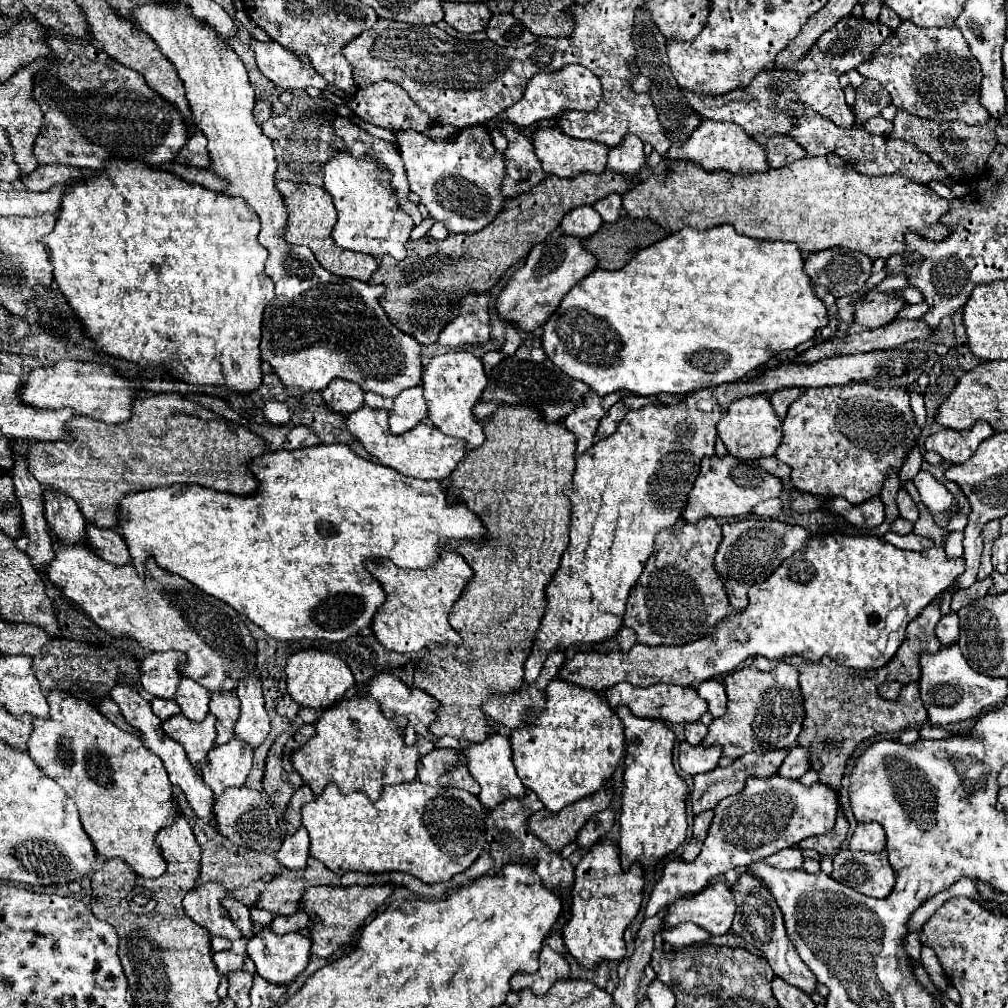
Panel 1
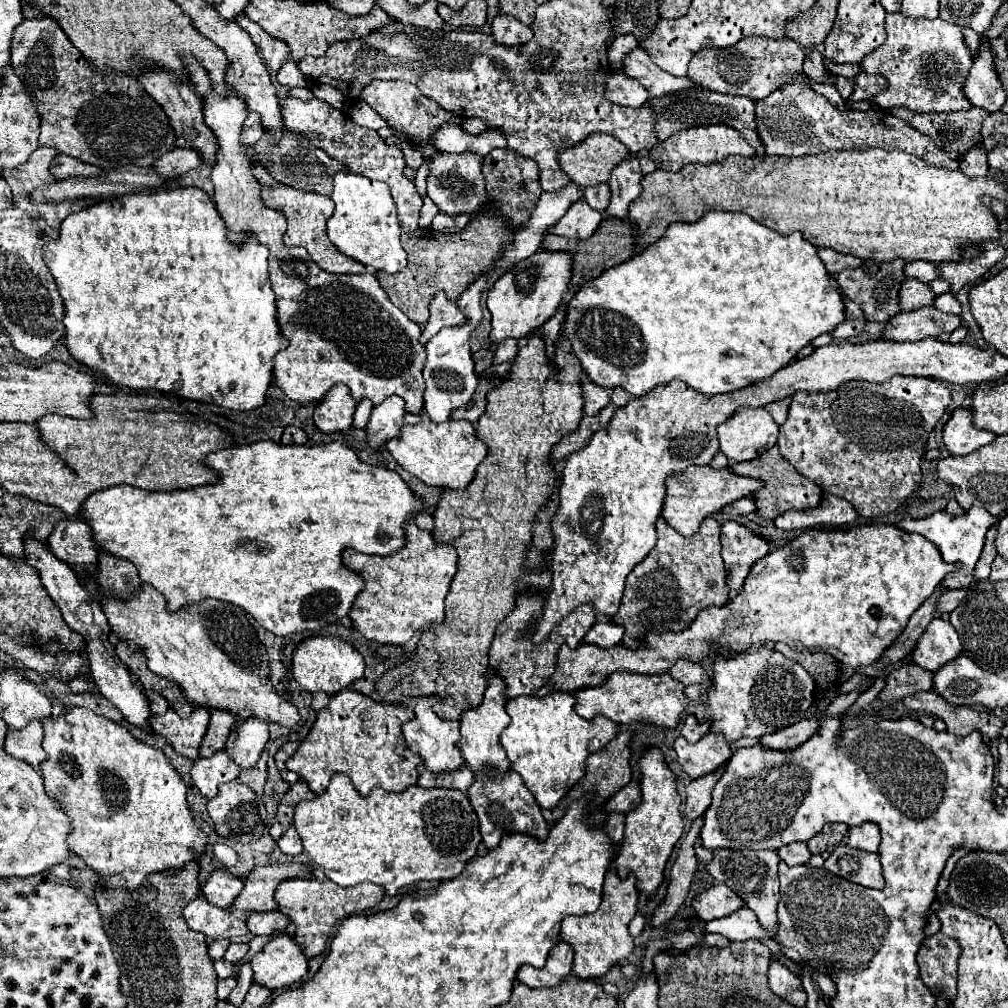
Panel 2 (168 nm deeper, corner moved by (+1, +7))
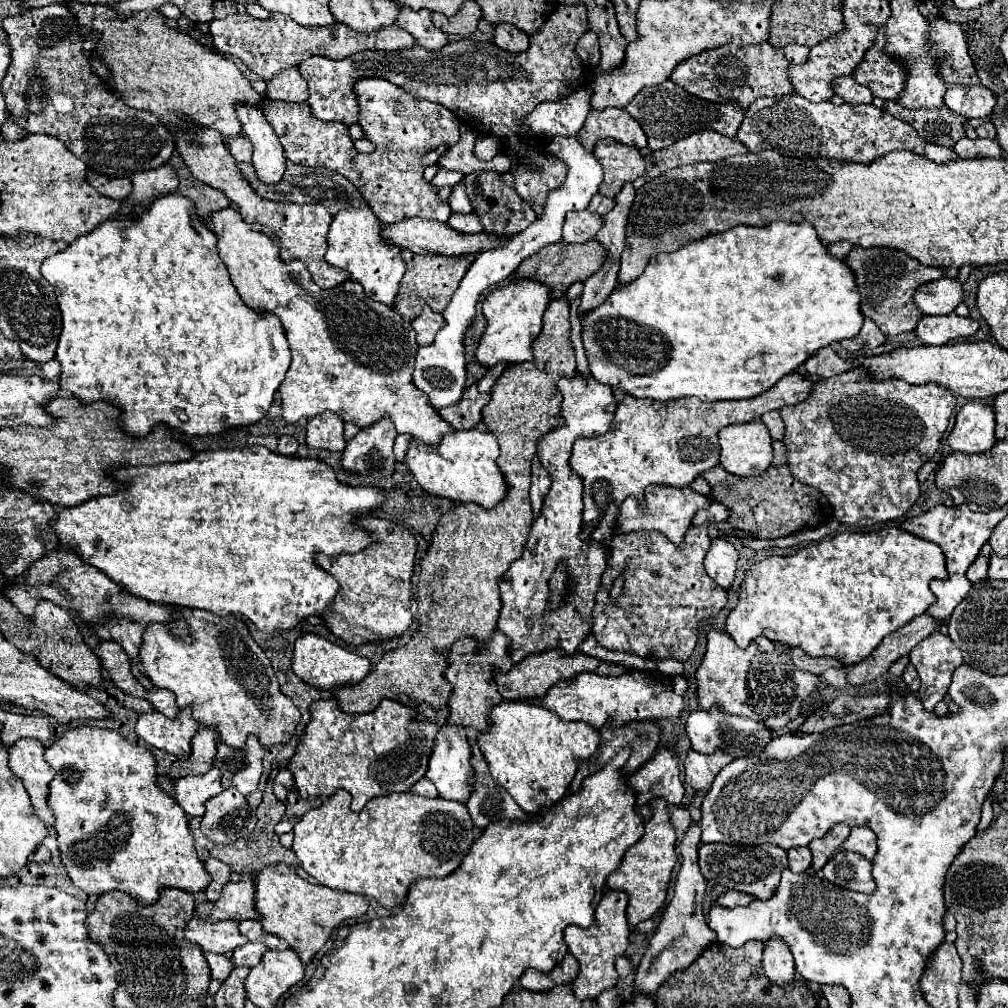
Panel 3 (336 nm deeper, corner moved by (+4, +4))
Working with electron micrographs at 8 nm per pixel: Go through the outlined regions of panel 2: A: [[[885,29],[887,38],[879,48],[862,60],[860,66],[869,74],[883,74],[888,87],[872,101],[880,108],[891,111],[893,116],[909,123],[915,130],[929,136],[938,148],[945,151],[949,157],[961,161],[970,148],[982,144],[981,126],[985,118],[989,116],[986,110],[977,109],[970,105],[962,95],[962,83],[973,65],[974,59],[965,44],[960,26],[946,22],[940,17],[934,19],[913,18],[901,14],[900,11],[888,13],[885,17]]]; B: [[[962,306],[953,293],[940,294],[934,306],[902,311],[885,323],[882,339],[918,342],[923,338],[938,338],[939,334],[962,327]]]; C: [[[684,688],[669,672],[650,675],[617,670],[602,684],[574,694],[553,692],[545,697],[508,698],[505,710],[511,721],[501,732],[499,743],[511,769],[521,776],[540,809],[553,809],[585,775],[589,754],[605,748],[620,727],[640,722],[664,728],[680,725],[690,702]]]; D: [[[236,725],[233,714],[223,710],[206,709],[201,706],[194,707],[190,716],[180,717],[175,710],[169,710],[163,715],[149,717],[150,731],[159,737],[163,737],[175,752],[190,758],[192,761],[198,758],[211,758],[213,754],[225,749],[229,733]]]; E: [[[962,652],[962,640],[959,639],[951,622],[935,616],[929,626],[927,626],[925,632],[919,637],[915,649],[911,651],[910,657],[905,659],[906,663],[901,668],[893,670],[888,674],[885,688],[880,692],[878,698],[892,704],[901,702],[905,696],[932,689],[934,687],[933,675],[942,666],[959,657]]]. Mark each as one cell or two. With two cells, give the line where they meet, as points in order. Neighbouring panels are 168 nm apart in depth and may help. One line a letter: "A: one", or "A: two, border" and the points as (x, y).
A: two, border (972, 106), (954, 111), (935, 112), (919, 112), (903, 106), (891, 107), (889, 109)
B: two, border (933, 307), (947, 312), (960, 315)
C: two, border (574, 694), (574, 709), (582, 717), (591, 719), (597, 715), (604, 715), (620, 726)
D: two, border (208, 709), (208, 724), (199, 744), (198, 751), (200, 757)
E: two, border (906, 663), (911, 662), (925, 667), (933, 674)

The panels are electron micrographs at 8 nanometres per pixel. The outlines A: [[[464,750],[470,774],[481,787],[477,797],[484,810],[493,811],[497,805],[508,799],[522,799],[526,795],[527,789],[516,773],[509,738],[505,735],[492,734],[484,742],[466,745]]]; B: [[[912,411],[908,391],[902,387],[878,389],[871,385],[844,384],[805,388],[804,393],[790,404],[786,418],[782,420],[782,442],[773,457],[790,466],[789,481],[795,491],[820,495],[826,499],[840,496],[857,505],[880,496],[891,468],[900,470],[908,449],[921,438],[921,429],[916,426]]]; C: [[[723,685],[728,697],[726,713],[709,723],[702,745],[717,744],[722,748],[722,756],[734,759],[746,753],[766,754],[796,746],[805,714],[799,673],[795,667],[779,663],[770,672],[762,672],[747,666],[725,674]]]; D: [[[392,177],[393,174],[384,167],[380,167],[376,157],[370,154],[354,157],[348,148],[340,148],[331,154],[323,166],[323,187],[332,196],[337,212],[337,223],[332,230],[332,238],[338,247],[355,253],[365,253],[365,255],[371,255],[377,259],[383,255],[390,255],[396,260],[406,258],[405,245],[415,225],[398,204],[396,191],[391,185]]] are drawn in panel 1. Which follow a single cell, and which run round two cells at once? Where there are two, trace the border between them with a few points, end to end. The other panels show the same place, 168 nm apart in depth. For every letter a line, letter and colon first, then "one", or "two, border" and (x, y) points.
A: one
B: one
C: one
D: one

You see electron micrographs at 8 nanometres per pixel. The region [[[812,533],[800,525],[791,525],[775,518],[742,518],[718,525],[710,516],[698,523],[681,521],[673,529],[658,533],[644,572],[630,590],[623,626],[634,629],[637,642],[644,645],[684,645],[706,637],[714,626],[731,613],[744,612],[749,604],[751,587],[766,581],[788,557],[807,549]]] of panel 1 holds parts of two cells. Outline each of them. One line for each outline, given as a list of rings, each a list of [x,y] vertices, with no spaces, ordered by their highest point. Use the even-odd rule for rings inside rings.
[[[710,516],[698,523],[681,521],[673,529],[658,533],[644,572],[630,590],[623,618],[623,626],[634,629],[637,642],[644,645],[684,645],[706,637],[714,626],[731,613],[731,605],[724,583],[714,568],[714,558],[722,541],[721,525]]]
[[[742,518],[721,526],[722,541],[714,558],[714,568],[721,581],[734,612],[744,612],[749,604],[751,587],[766,581],[788,557],[807,549],[812,533],[800,525],[791,525],[775,518]]]

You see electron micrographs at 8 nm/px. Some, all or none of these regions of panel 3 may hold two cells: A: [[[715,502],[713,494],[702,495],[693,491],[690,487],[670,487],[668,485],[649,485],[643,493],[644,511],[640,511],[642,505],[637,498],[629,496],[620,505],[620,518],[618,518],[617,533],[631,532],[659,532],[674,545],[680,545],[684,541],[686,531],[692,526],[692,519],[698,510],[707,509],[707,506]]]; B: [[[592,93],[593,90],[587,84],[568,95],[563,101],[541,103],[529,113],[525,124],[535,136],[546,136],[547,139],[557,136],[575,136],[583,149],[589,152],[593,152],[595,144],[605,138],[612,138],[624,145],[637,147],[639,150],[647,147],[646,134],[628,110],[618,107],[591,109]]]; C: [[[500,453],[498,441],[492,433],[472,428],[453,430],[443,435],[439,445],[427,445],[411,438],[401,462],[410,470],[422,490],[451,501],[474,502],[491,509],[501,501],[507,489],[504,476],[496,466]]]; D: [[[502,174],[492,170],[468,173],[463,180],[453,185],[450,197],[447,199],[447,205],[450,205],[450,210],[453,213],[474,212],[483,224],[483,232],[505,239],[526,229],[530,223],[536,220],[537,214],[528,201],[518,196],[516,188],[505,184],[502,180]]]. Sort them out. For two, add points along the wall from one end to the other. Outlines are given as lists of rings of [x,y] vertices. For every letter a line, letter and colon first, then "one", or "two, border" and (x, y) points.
A: one
B: two, border (591, 109), (583, 122), (575, 135)
C: one
D: two, border (463, 179), (466, 195), (473, 211)

